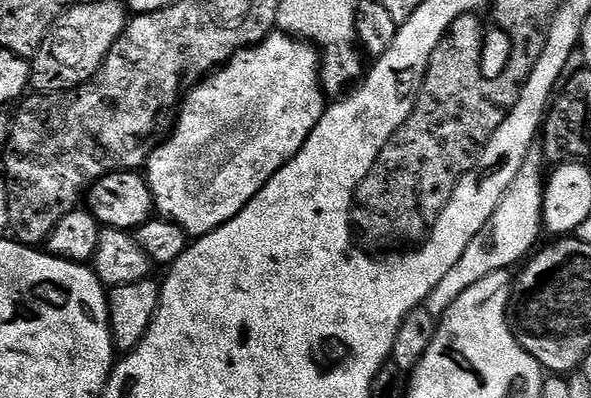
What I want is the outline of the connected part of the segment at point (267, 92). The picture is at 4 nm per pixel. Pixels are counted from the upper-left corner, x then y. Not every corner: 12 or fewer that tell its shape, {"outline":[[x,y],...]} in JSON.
{"outline":[[272,33],[178,108],[145,178],[188,236],[237,217],[321,121],[321,56]]}

